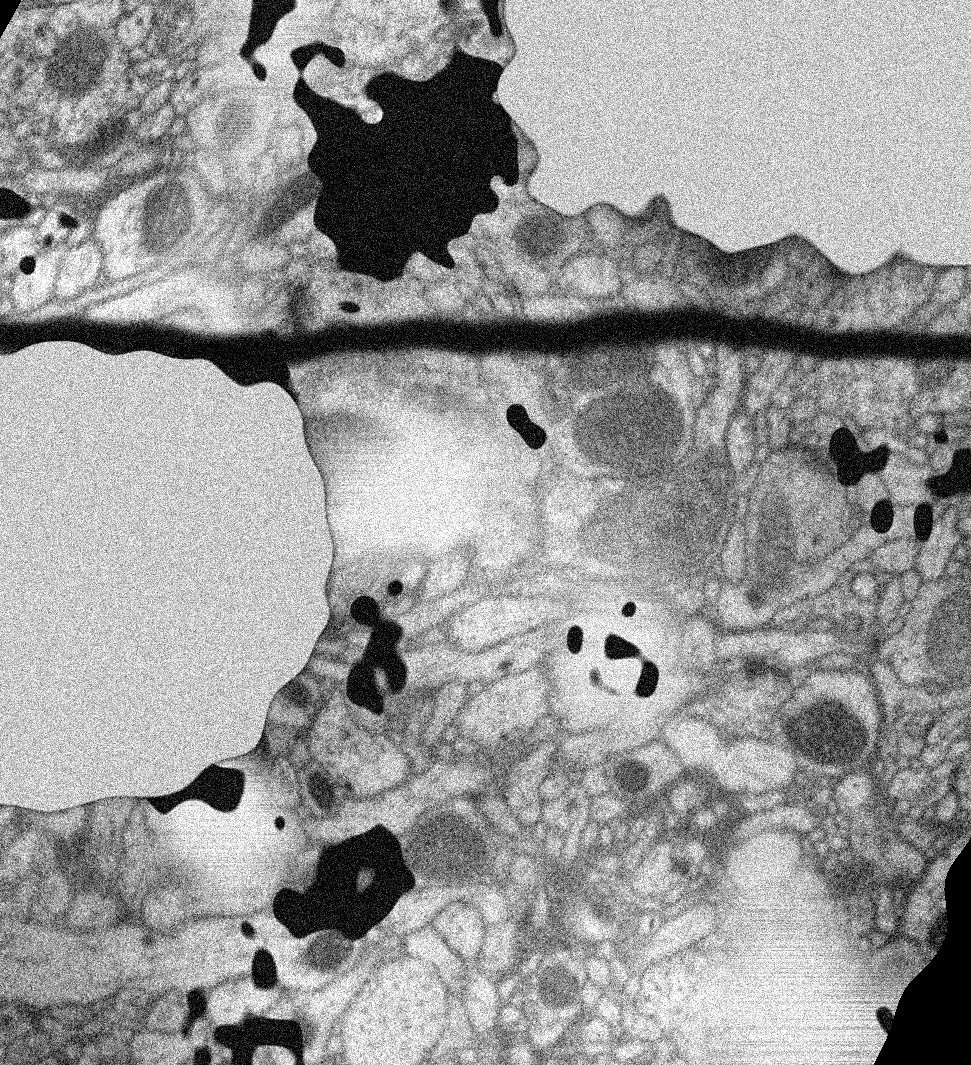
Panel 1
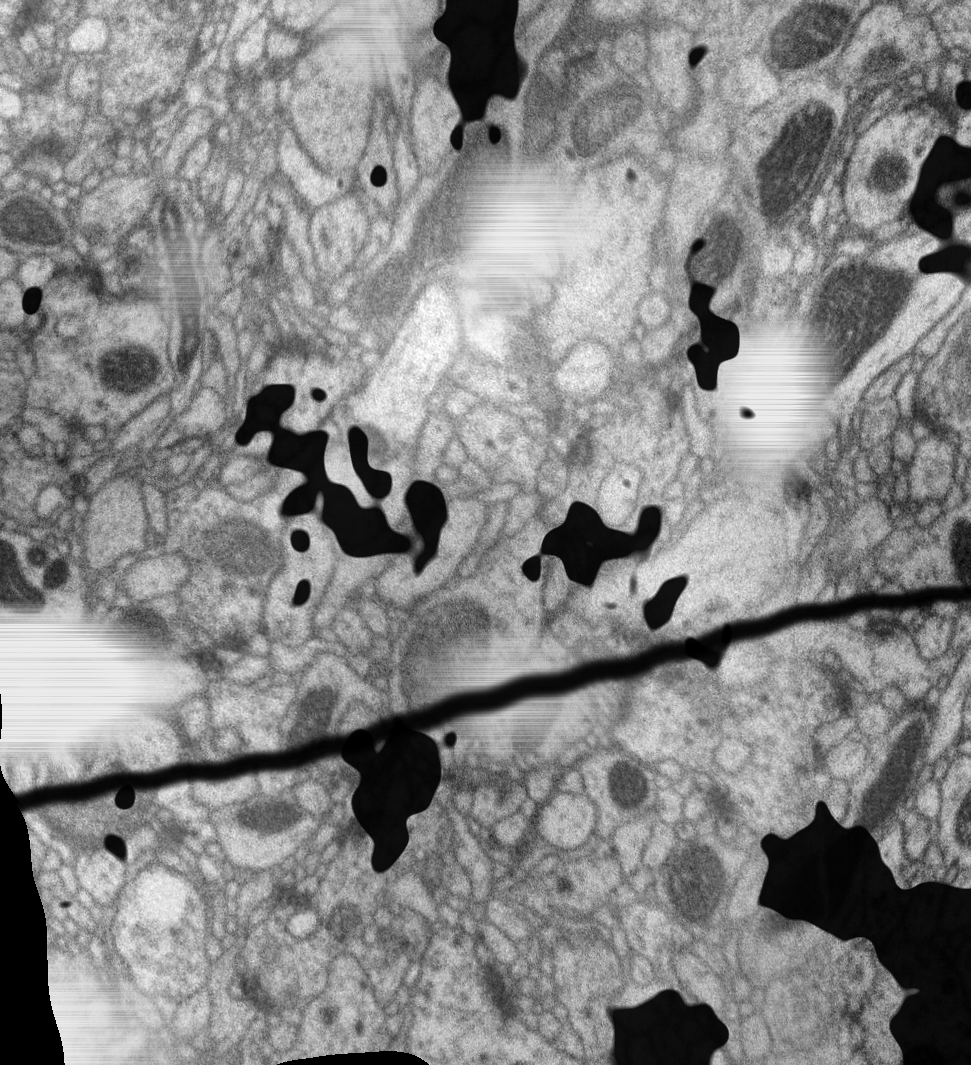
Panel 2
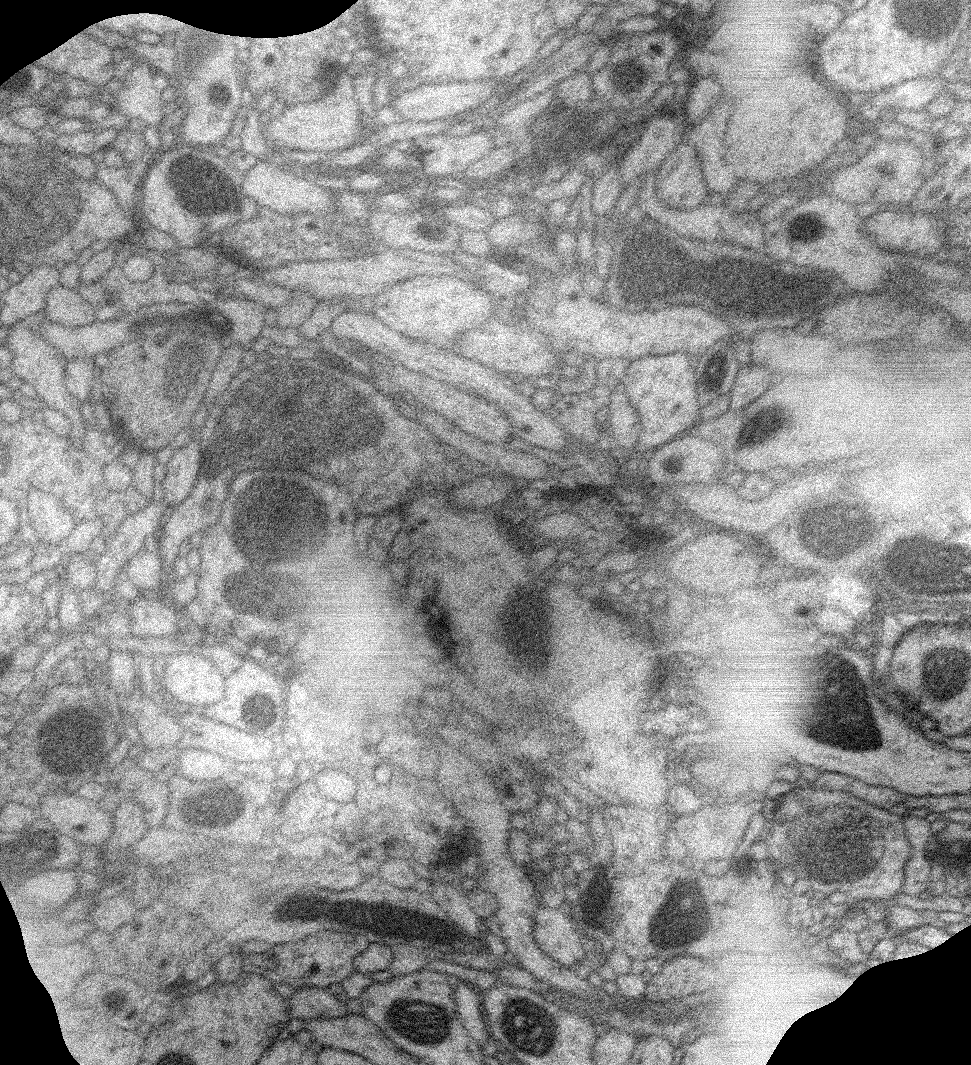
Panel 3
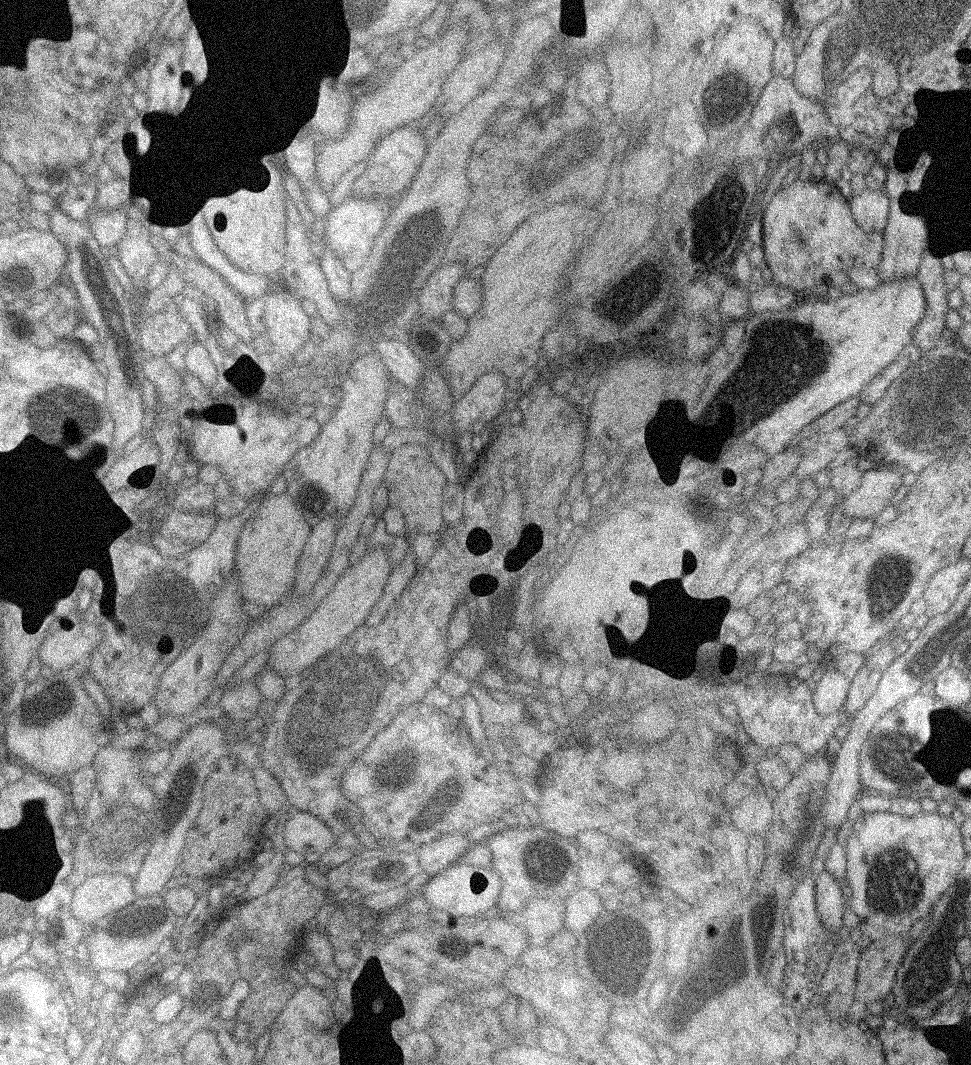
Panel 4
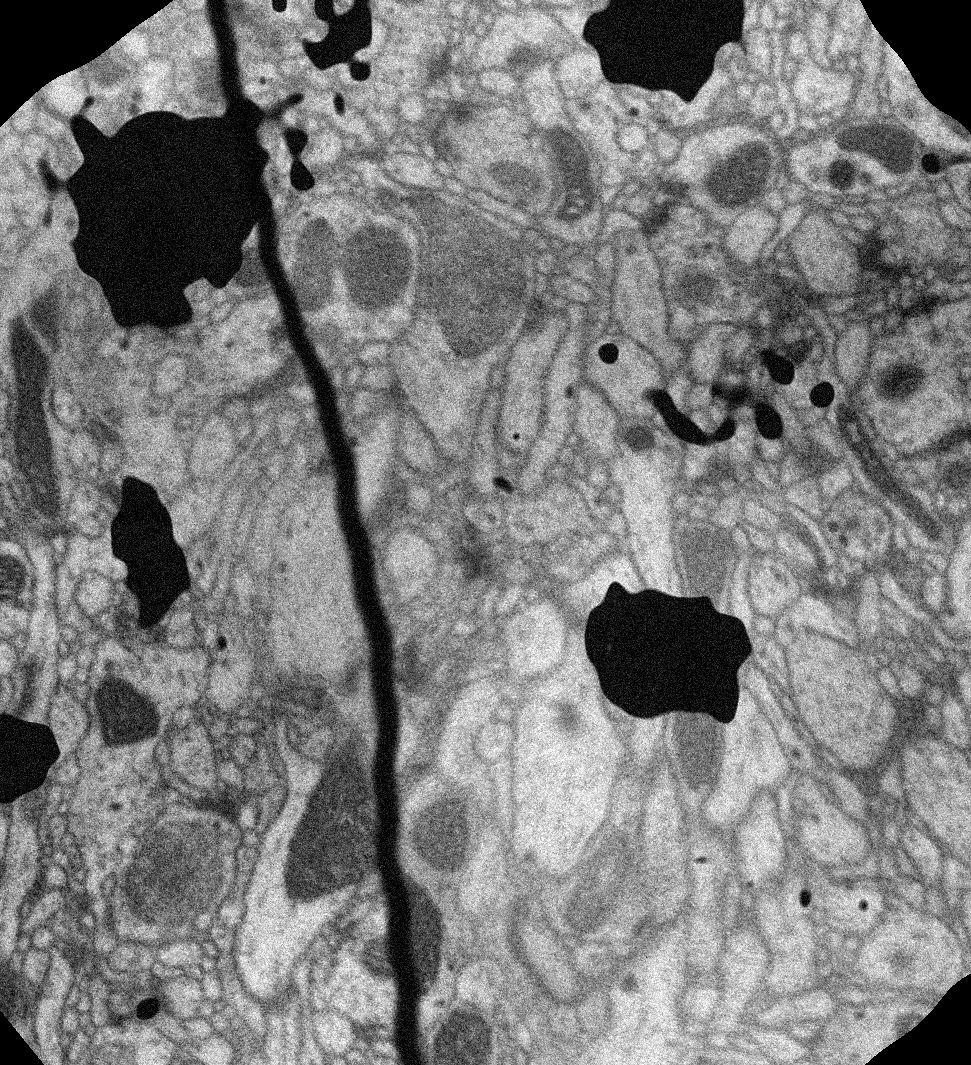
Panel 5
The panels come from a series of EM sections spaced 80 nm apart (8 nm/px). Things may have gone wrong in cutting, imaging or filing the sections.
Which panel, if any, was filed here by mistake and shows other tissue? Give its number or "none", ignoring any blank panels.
none

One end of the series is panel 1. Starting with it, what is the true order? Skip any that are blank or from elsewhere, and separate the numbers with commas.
1, 3, 5, 2, 4

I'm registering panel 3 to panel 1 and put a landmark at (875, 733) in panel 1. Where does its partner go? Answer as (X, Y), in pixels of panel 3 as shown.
(160, 166)

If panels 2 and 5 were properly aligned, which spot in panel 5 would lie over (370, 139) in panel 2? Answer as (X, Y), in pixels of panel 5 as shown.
(789, 675)

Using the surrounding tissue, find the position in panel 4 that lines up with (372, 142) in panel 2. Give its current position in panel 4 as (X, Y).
(295, 250)

